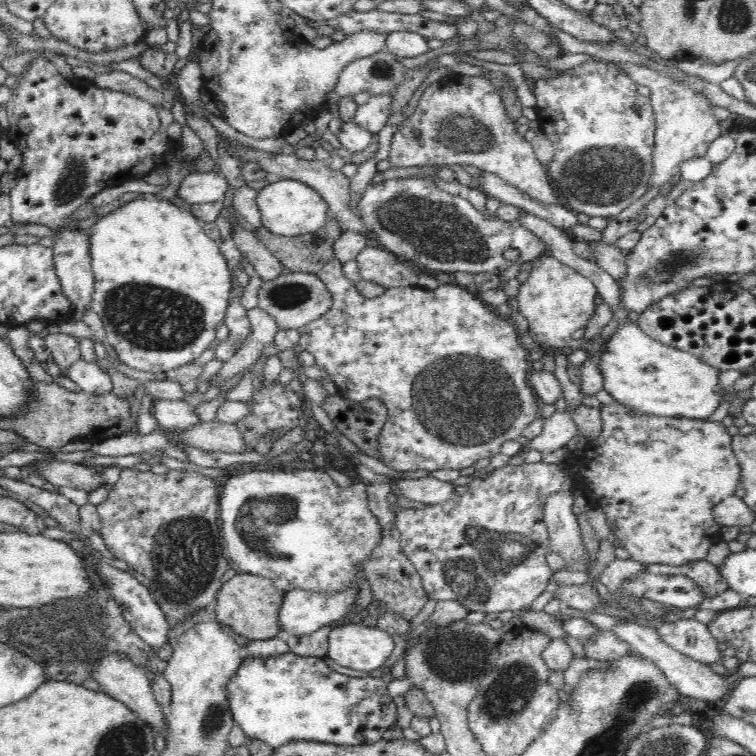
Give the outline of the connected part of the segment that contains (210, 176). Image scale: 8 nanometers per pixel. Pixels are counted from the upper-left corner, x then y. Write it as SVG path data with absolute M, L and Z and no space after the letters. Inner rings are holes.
M197 172L186 176L178 188L178 196L189 205L224 201L229 182L217 172Z

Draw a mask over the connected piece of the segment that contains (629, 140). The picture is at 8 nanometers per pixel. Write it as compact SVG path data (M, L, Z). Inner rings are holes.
M590 59L589 61L580 64L580 66L575 66L574 68L562 71L562 74L555 78L535 80L535 86L532 91L537 98L537 103L534 108L537 111L542 132L548 135L548 139L555 147L554 157L550 162L548 174L551 178L552 186L560 188L559 190L564 194L562 198L566 200L568 208L576 214L584 213L588 215L588 217L611 218L617 216L626 208L629 208L634 202L636 202L636 200L639 200L644 196L646 190L648 190L649 183L651 182L650 178L653 176L654 167L653 151L655 148L656 133L653 109L654 105L652 104L650 97L643 96L638 92L636 86L638 86L638 83L636 83L628 73L624 73L620 67L614 65L614 63L596 61L596 59Z

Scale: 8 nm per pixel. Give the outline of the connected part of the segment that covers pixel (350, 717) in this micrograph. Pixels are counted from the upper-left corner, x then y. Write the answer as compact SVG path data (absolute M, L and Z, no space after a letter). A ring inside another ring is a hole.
M292 652L280 657L244 657L241 666L228 680L229 704L238 724L249 739L266 742L278 750L290 741L328 742L358 746L382 740L384 732L397 723L396 702L381 678L350 678L334 672L320 657L300 657Z

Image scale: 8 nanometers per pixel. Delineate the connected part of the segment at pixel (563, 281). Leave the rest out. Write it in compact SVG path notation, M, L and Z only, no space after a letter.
M549 252L543 253L540 258L533 261L530 276L526 282L521 284L516 299L518 301L518 311L526 317L529 324L529 332L533 339L547 350L550 348L561 349L570 344L572 334L578 328L586 328L588 320L594 316L596 304L594 298L598 295L596 286L588 279L579 274L576 270L562 264Z

